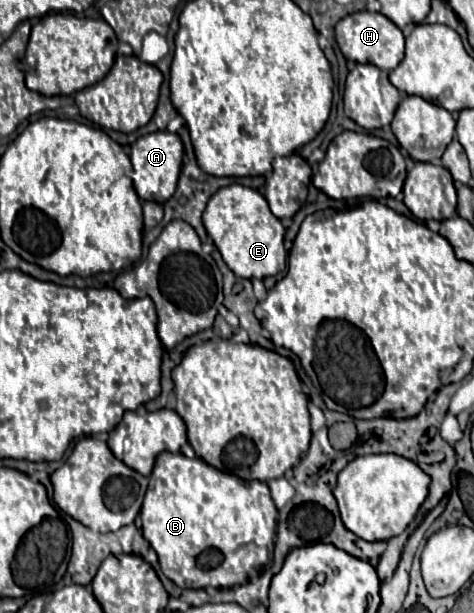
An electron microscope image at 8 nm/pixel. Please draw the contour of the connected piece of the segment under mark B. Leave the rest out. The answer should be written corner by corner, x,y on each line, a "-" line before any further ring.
165,451
155,461
153,473
149,477
149,487
147,487
147,493
145,493
145,501
143,501
143,507
141,507
141,531
143,531
143,537
151,543
151,547
157,551
159,565
161,565
161,571
165,573
165,577
169,577
181,589
203,589
207,585
211,585
211,587
233,587
233,585
241,585
241,583
245,583
245,581
249,581
253,577
259,577
263,573
263,569
271,563
275,525
277,525
277,507
273,505
273,499
269,495
269,487
265,483
261,483
261,481
245,481
245,479
239,479
237,475
229,475
229,473
217,471
215,467
207,465
205,461
201,461
197,457
189,459
183,453
175,453
173,455
173,453

